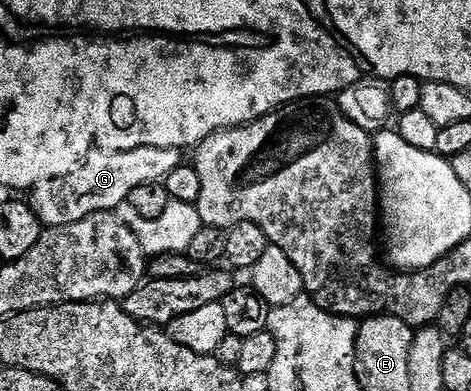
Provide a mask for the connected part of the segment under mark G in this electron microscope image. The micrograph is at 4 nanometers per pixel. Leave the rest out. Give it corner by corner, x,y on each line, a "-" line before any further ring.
153,146
133,150
96,150
74,172
54,180
42,180
42,184
33,186
30,191
32,211
45,227
74,224
91,214
115,211
116,206
128,201
130,192
134,192
138,184
163,182
174,168
181,166
180,157
181,151
175,148

